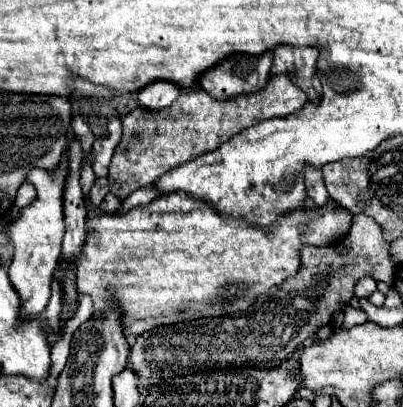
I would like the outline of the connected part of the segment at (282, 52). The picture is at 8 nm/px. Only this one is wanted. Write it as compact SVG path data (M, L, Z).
M279 46L273 50L273 66L271 74L287 74L293 78L293 82L307 94L311 104L319 104L317 92L313 88L313 74L319 50L315 46L307 48L293 48L293 46Z

